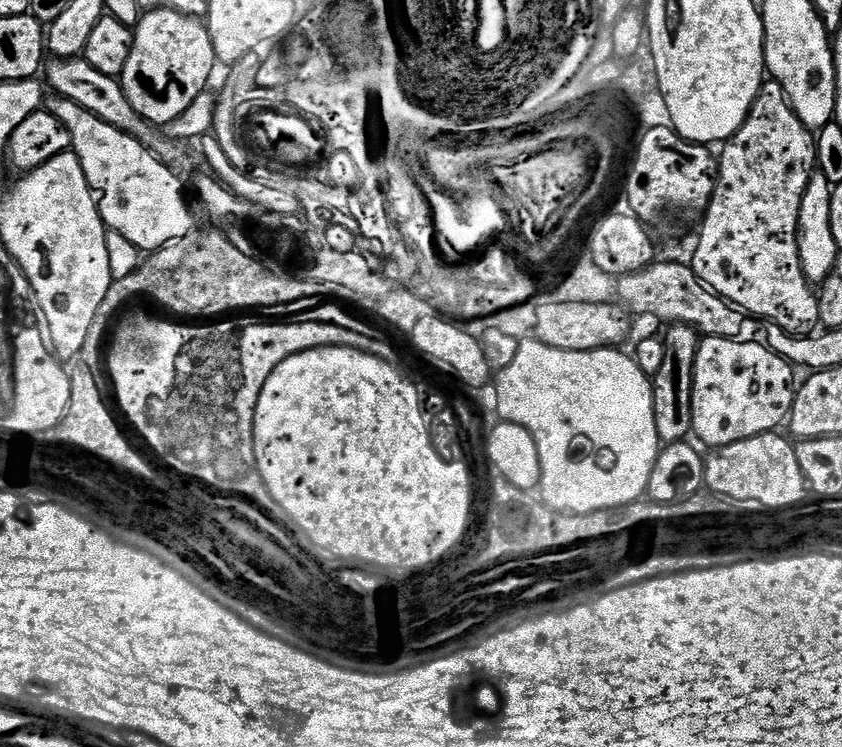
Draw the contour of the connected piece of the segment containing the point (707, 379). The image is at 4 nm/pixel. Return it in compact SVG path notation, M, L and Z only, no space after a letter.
M717 336L703 337L692 371L692 431L695 439L714 449L777 431L792 410L792 372L793 365L766 350L766 346Z

